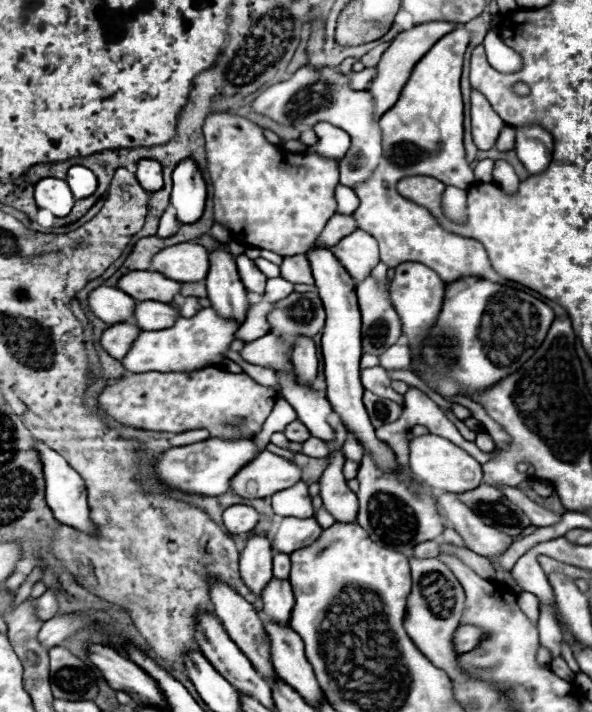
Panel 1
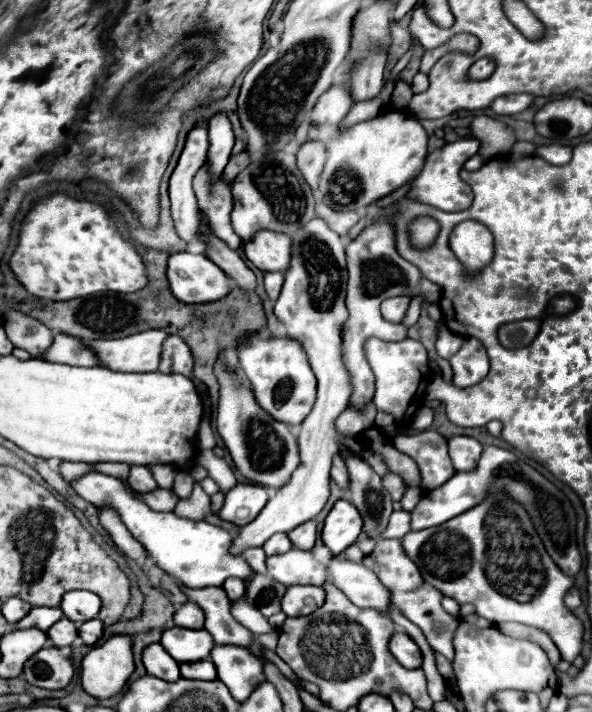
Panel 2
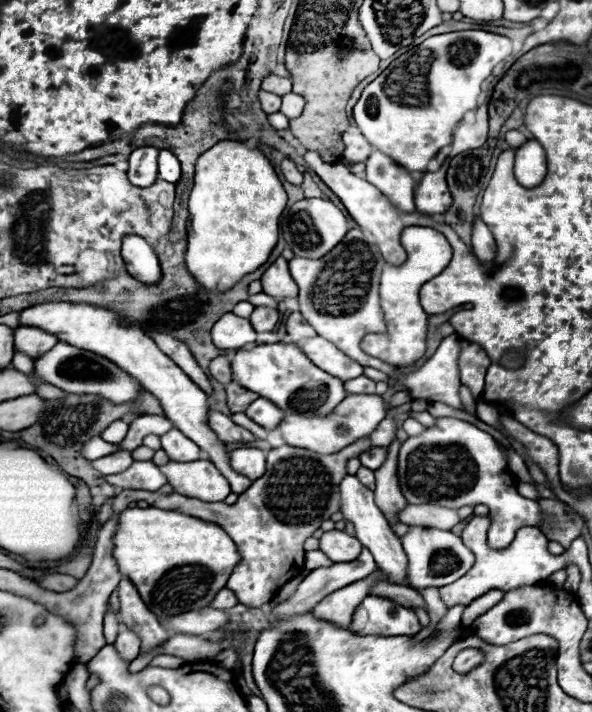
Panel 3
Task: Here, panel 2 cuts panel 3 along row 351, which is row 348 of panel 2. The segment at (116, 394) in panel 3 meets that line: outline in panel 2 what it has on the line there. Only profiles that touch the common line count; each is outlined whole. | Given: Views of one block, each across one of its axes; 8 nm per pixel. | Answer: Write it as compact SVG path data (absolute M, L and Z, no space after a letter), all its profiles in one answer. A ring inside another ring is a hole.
M58 334L54 338L50 352L46 352L46 360L70 364L70 366L96 366L98 364L94 352L86 348L82 340L68 334Z

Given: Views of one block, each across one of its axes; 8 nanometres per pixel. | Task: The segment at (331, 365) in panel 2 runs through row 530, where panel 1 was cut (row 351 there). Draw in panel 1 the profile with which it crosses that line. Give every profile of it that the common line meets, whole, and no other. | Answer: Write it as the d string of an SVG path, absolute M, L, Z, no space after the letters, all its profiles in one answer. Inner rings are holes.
M266 334L262 338L246 342L240 356L248 364L264 368L286 368L290 366L290 350L292 342L286 342L274 334Z

